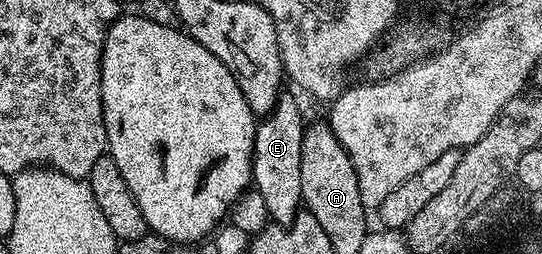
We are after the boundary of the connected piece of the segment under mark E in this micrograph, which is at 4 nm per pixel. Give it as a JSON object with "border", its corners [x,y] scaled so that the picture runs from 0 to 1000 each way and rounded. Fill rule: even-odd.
{"border":[[[533,366],[518,370],[507,429],[474,484],[474,520],[467,559],[467,713],[465,732],[485,760],[493,791],[493,839],[511,886],[531,886],[557,827],[555,638],[559,634],[559,539],[566,469],[555,457],[555,421],[548,390]]]}

